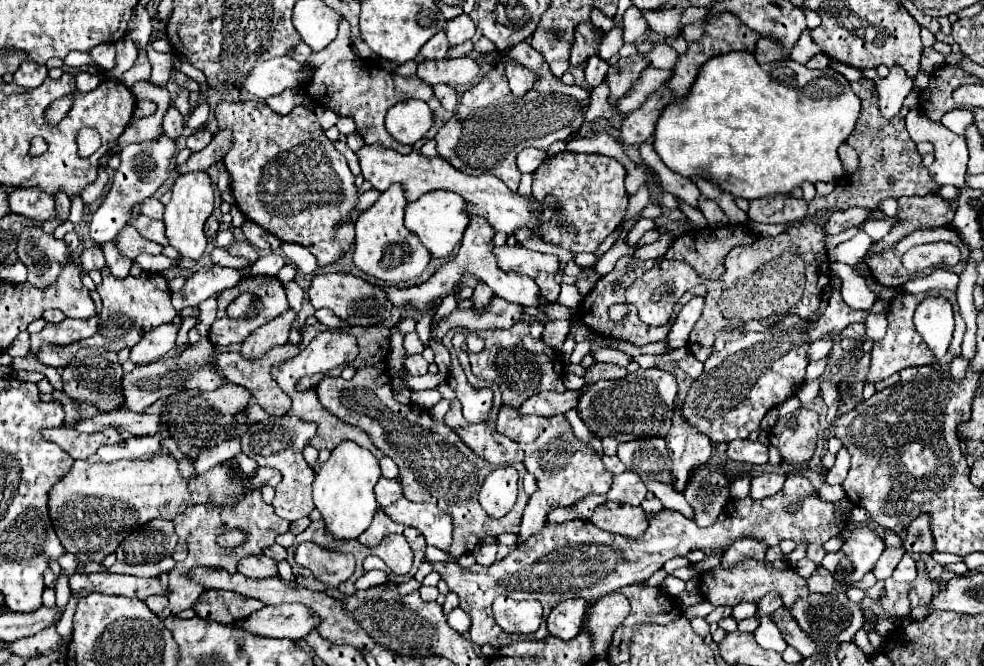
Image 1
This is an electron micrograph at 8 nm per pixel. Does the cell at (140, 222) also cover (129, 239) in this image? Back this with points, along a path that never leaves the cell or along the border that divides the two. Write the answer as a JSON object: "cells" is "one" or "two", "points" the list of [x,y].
{"cells":"two","points":[[128,224],[134,227],[134,229],[136,229],[136,231],[144,239],[149,239],[150,241],[154,241],[154,243],[159,243],[163,246]]}

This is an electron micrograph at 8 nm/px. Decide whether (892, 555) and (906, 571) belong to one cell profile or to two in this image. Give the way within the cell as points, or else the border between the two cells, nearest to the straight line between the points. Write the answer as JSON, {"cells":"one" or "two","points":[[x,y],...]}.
{"cells":"two","points":[[891,578],[894,569],[898,566],[898,563],[902,560],[902,557],[904,557],[904,555],[907,552]]}

